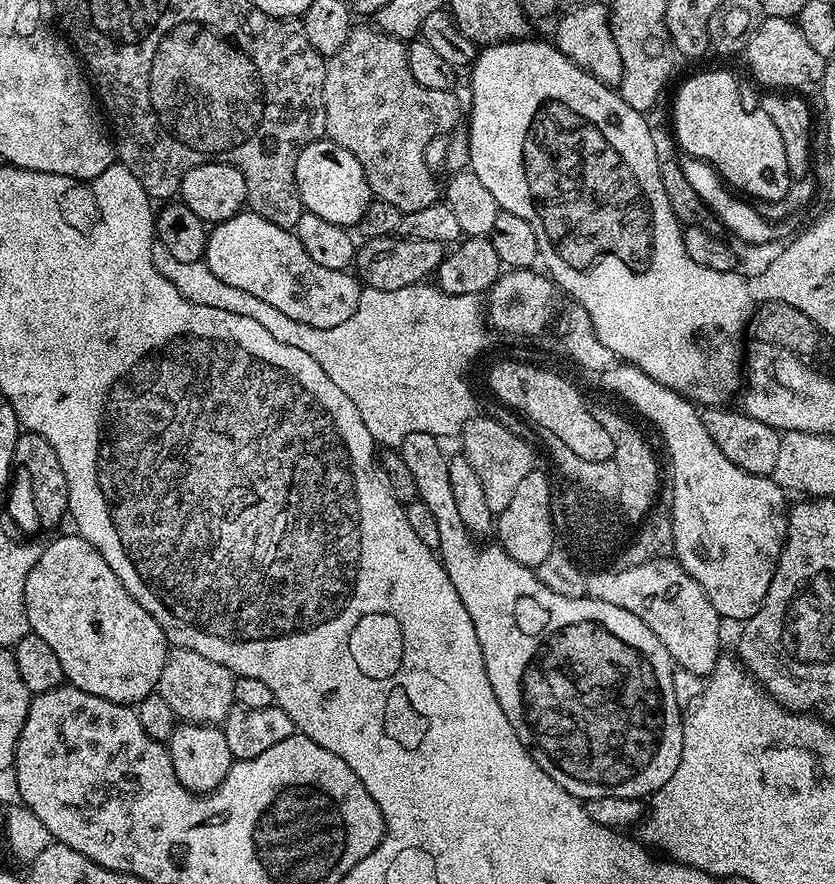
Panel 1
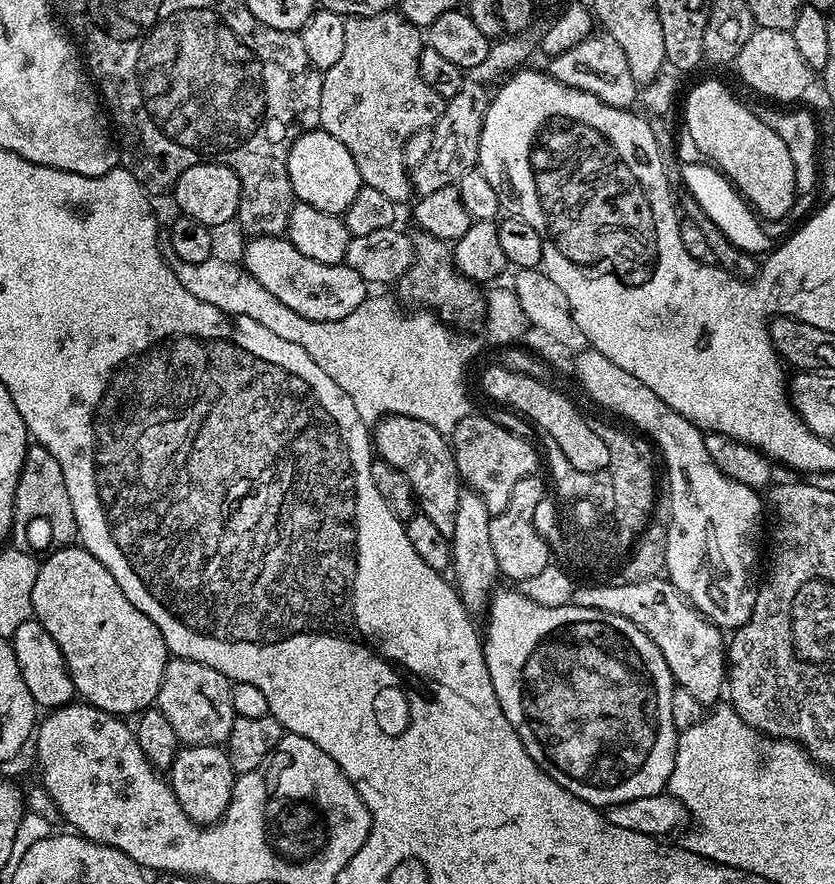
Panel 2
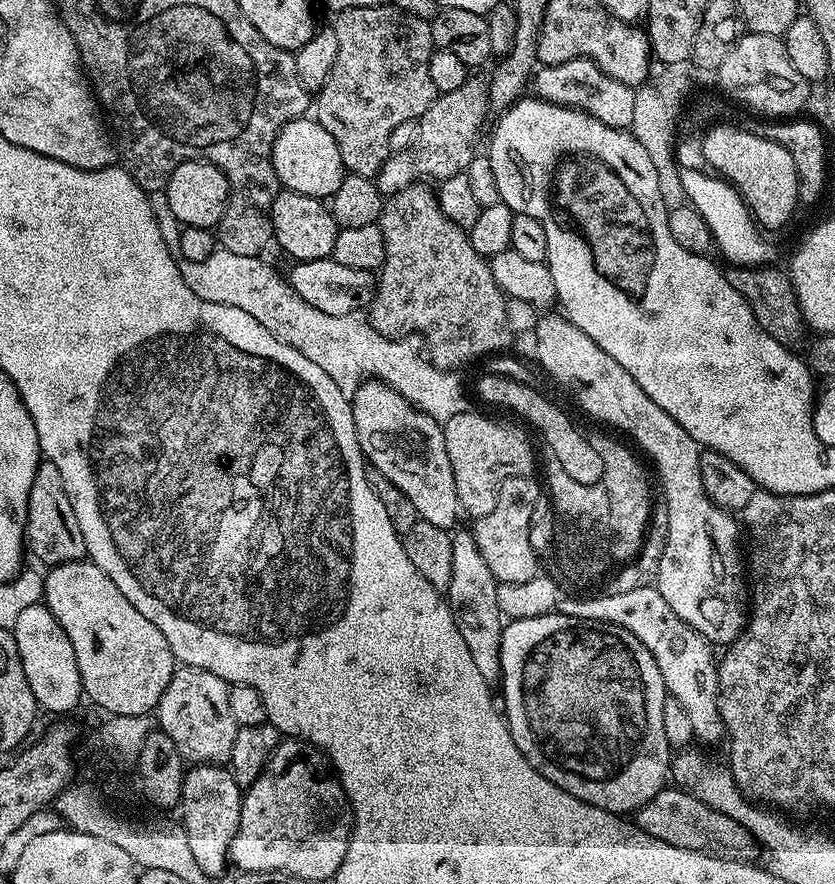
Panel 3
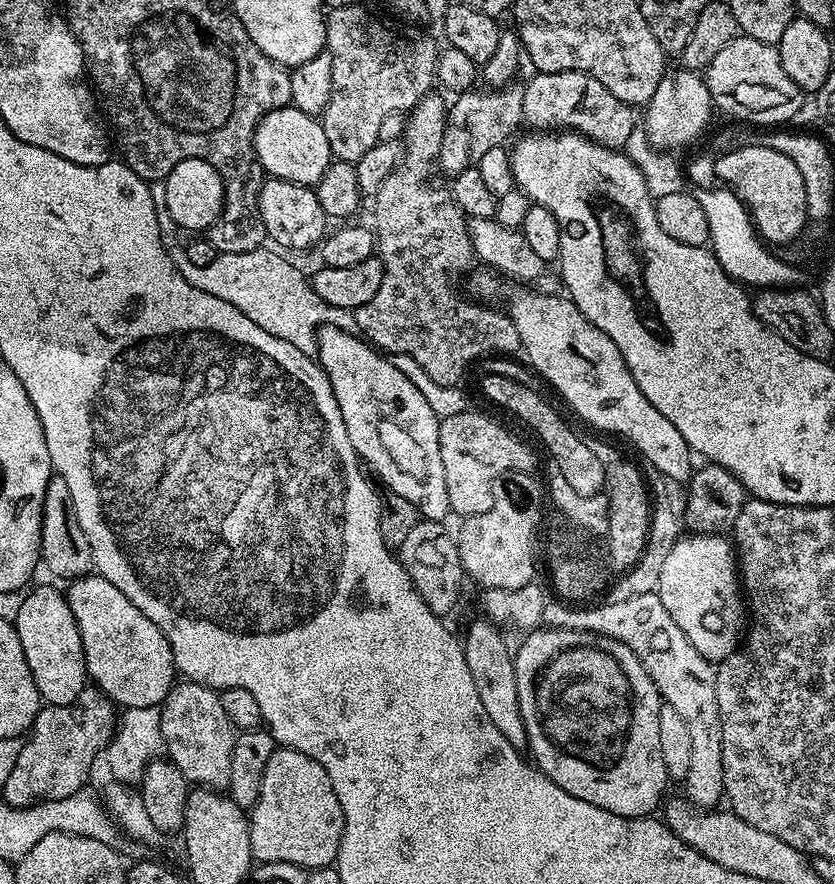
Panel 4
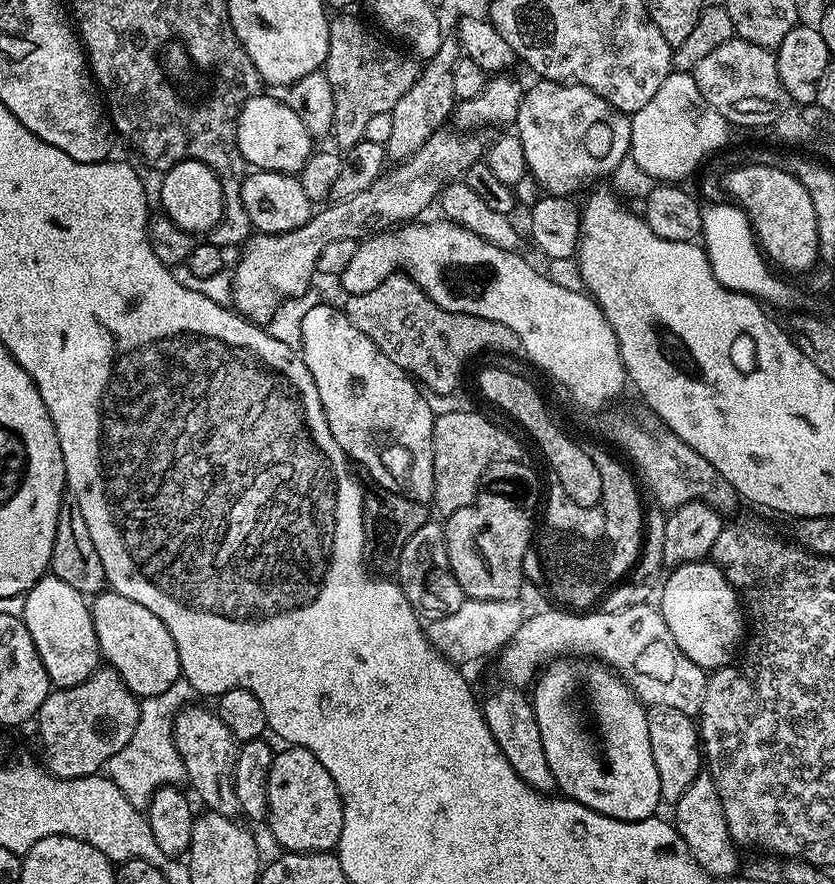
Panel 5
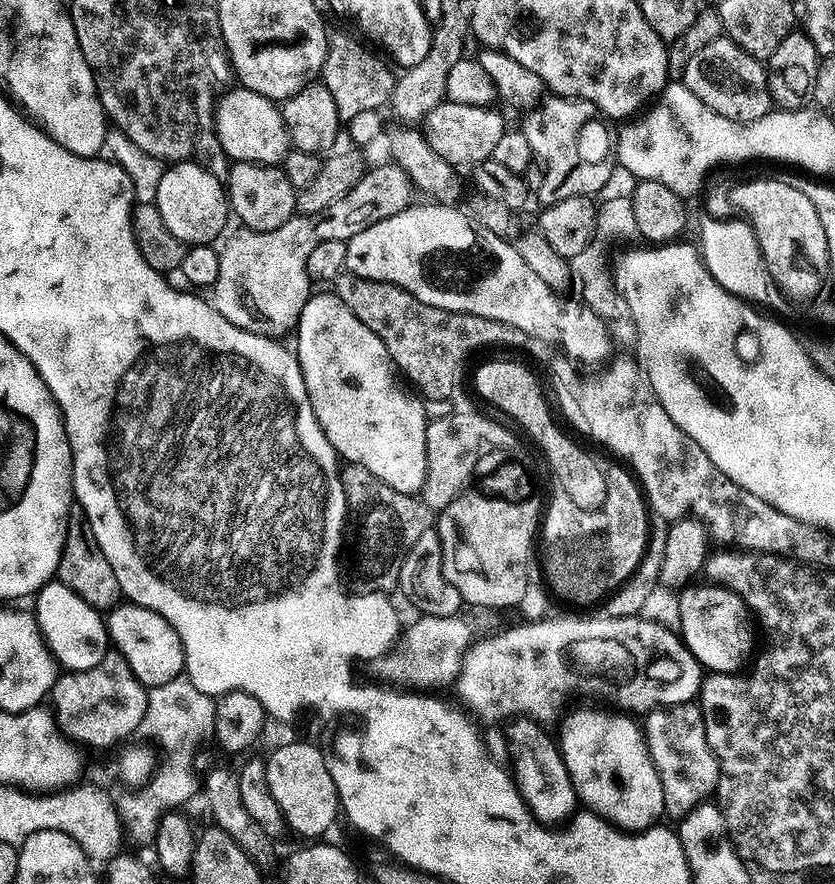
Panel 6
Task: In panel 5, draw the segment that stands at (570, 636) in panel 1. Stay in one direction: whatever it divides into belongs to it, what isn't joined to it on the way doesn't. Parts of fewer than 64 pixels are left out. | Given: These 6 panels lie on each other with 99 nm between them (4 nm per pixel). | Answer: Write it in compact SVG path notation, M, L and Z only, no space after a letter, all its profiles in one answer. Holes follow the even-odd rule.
M324 302L315 304L306 313L306 318L302 318L302 338L299 351L303 355L306 370L310 370L310 378L314 378L314 386L318 386L318 398L322 398L322 410L326 414L326 422L330 422L330 432L334 434L334 442L338 442L338 446L342 446L344 455L348 457L349 461L356 463L357 460L376 479L375 483L379 487L390 490L394 494L402 494L411 500L431 501L434 494L434 446L432 445L434 417L426 402L421 385L413 380L407 372L402 371L397 364L390 362L390 358L386 358L386 354L382 354L382 350L378 350L378 346L374 346L374 342L370 342L370 338L366 338L366 334L362 334L362 330L358 330L358 326L354 326L354 322L350 322L350 318L344 311L339 307L331 308ZM557 658L545 665L537 675L530 688L534 718L538 722L538 734L542 734L542 750L546 750L546 762L550 762L550 770L556 779L556 788L567 796L567 799L578 802L598 814L606 814L615 820L645 820L657 815L661 807L660 787L658 786L658 766L654 766L654 754L650 750L650 726L648 725L648 708L641 704L621 676L616 675L607 664L601 664L595 658Z

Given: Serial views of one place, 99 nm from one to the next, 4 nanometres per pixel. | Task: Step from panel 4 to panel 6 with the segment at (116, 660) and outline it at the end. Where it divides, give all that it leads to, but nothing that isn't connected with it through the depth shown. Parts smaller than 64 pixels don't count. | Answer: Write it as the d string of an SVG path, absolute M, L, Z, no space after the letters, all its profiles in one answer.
M121 602L107 613L108 638L115 651L126 658L130 670L142 682L144 687L157 688L165 682L178 678L184 672L184 647L178 630L154 610L146 610L131 602Z

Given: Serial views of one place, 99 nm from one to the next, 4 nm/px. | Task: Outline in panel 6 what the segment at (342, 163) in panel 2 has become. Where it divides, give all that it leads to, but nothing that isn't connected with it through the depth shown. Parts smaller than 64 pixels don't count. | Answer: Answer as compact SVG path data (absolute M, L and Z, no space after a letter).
M235 86L216 101L216 137L229 161L254 162L279 165L290 149L288 131L284 125L284 113L277 101L268 100L262 94L243 86Z

